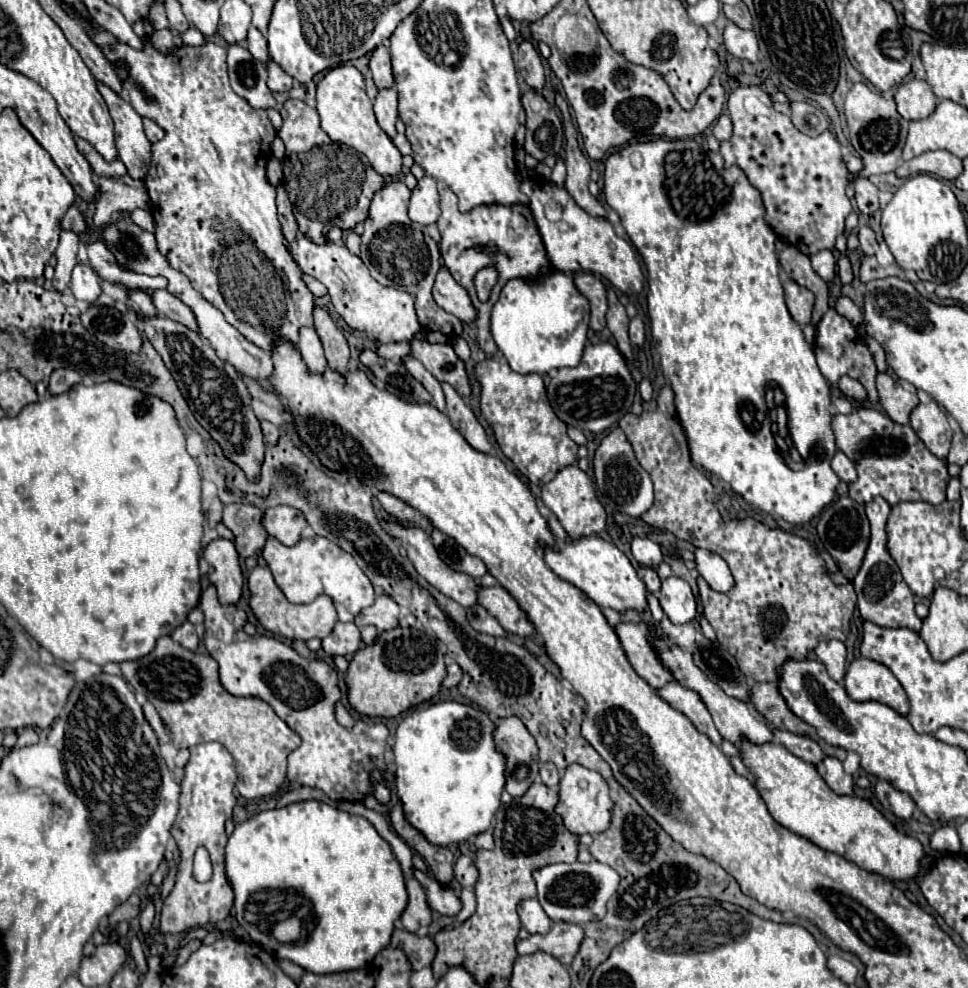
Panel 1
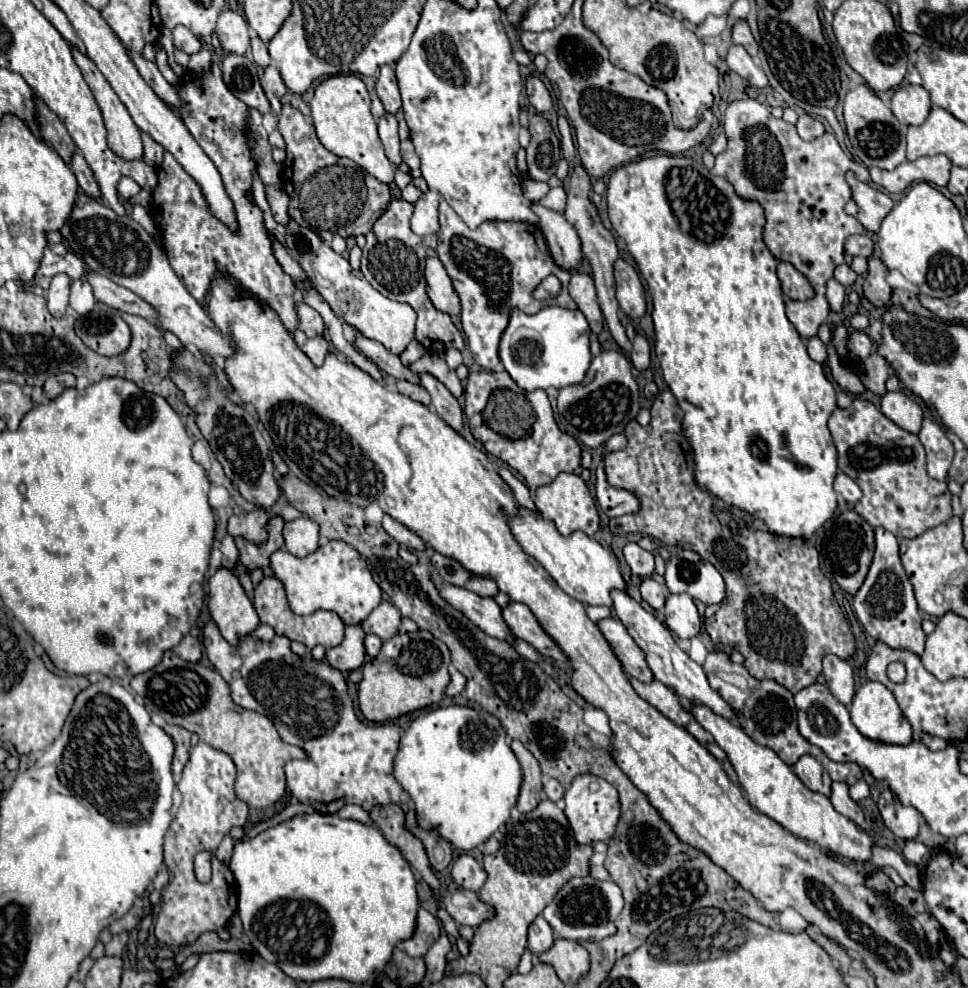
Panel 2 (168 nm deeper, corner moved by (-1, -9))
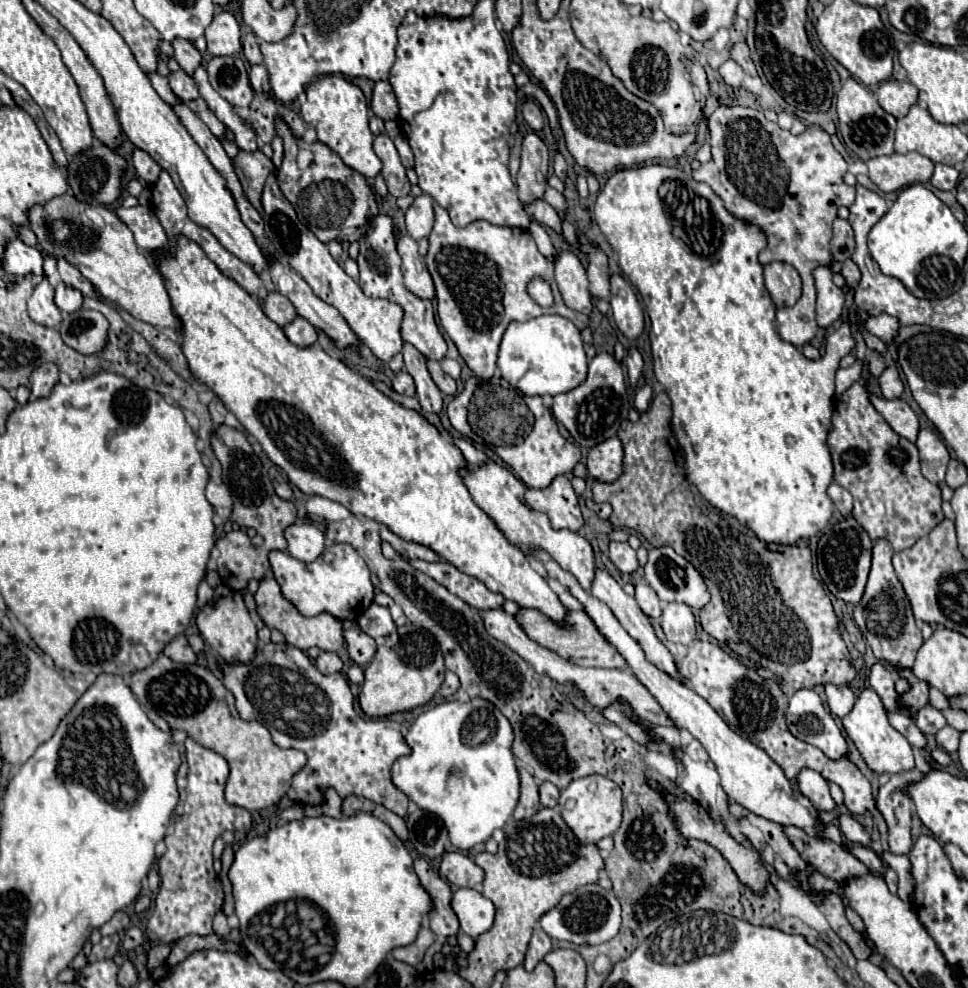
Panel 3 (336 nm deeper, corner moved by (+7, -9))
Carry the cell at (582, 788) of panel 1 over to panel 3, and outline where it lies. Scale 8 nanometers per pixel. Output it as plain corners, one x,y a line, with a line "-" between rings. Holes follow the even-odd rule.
588,775
582,779
574,779
562,793
560,793
560,809
562,819
572,829
576,839
586,843
596,843
608,835
612,835
620,827
622,819
622,791
616,783
602,775

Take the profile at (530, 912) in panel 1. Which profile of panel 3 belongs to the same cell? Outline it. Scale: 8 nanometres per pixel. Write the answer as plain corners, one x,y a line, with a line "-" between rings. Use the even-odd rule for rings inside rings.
540,925
534,927
534,933
532,933
532,939
528,943
528,951
526,951
526,959
524,959
524,969
526,971
532,971
536,967
538,961
544,959
544,955
552,949
552,941
550,937
542,931

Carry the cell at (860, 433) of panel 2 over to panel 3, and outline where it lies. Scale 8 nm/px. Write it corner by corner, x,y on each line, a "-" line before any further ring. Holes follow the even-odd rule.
860,383
848,387
836,401
832,415
832,429
828,433
828,447
834,461
834,481
840,483
842,487
848,487
848,491
852,493
856,505
854,519
866,529
872,541
882,537
892,543
894,551
904,551
912,547
920,537
928,535
944,519
944,513
940,509
942,503
940,489
938,485
922,477
916,445
892,431
892,427
870,403
870,397

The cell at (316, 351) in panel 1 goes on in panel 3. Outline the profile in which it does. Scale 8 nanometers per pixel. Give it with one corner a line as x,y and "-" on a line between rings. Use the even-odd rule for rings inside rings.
296,317
292,323
288,323
284,327
284,333
298,347
310,347
316,343
316,337
318,337
316,329
302,317

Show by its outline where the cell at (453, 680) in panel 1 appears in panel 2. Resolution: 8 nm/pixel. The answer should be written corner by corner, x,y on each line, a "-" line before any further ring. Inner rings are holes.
452,669
450,677
452,677
452,679
450,679
448,687
446,687
446,695
448,695
448,697
460,695
460,693
464,691
464,687
466,687
466,677
464,677
460,671
456,671
456,669

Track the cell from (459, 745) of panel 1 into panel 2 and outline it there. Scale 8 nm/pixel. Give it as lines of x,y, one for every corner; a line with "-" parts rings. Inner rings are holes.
438,707
412,721
394,759
394,777
416,805
418,825
438,829
462,851
486,843
516,807
522,769
494,715
472,707

